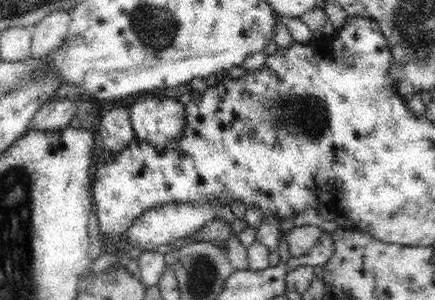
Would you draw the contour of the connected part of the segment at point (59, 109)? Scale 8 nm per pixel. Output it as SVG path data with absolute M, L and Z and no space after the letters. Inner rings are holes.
M69 98L44 103L31 119L27 130L57 131L69 126L78 103Z

